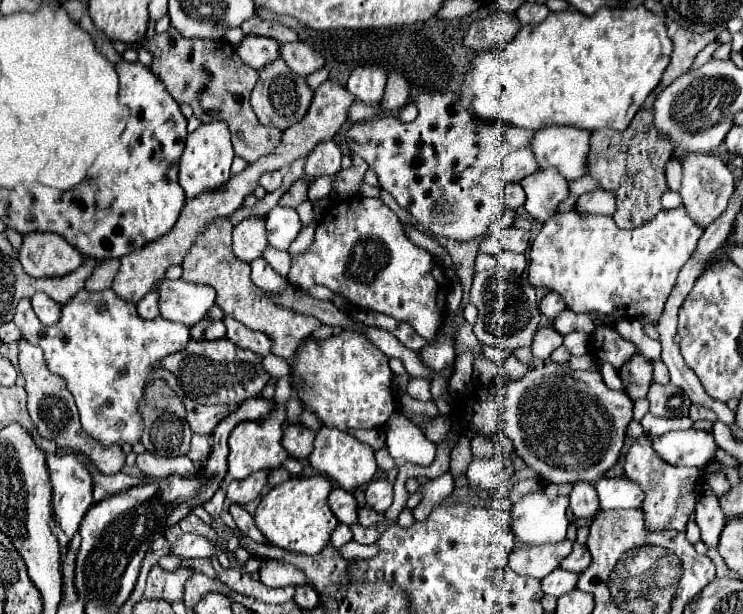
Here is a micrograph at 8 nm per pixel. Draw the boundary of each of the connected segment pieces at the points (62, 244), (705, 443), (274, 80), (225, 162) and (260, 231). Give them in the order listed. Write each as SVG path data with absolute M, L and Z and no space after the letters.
M27 233L19 261L31 277L63 277L83 263L83 255L57 233Z
M701 429L669 431L665 435L651 435L653 449L667 463L677 467L697 467L703 469L709 461L715 459L717 443L711 433Z
M279 57L259 71L259 81L251 91L251 107L263 125L277 125L285 131L289 125L293 125L293 121L299 121L307 113L311 97L313 91L309 89L305 77L291 71Z
M213 121L197 127L187 137L185 151L181 155L181 167L179 167L179 185L185 191L187 199L193 199L205 191L221 189L225 181L231 177L231 161L233 161L233 147L229 137L229 127L225 121Z
M251 217L233 227L233 253L237 259L251 263L253 259L263 255L267 247L265 225L263 219Z

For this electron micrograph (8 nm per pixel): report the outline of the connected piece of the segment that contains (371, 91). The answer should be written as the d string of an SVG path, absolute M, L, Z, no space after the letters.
M357 65L347 81L347 91L351 91L357 101L379 103L383 99L383 89L387 83L387 73L379 65Z

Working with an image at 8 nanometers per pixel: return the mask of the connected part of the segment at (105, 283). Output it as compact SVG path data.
M105 259L105 261L101 261L97 265L97 269L93 271L93 275L87 279L85 289L87 291L103 291L103 289L109 289L117 271L119 271L119 259Z

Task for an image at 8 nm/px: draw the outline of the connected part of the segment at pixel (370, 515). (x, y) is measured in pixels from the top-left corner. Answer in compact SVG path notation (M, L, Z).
M365 505L365 507L359 509L359 525L369 527L369 525L375 525L375 523L379 523L379 521L383 521L383 515L377 513L373 507Z

